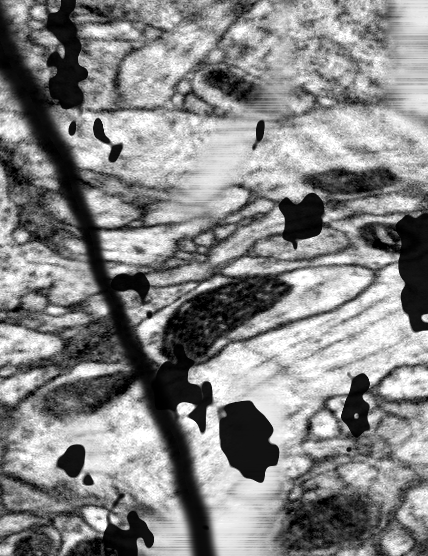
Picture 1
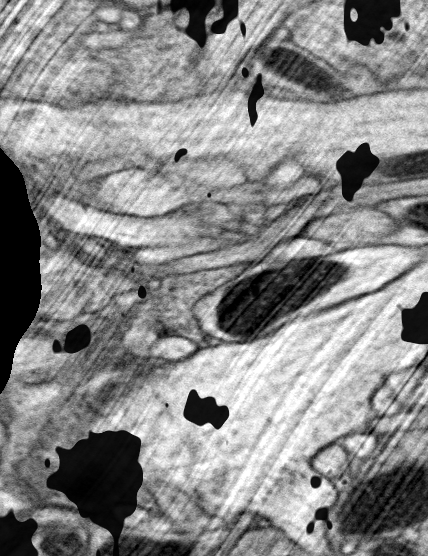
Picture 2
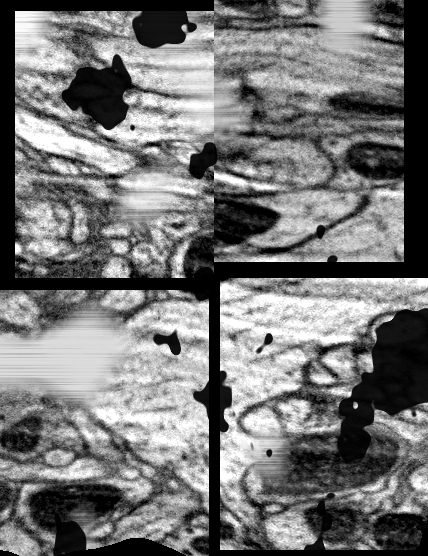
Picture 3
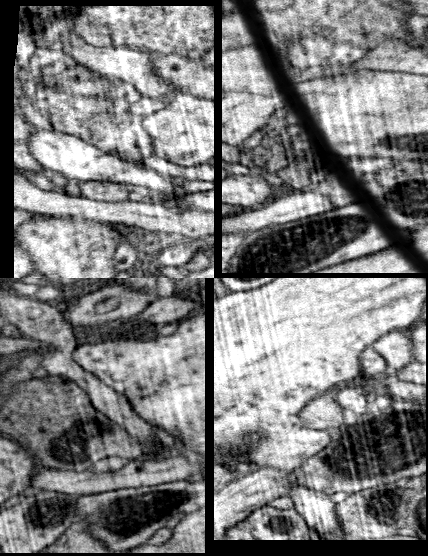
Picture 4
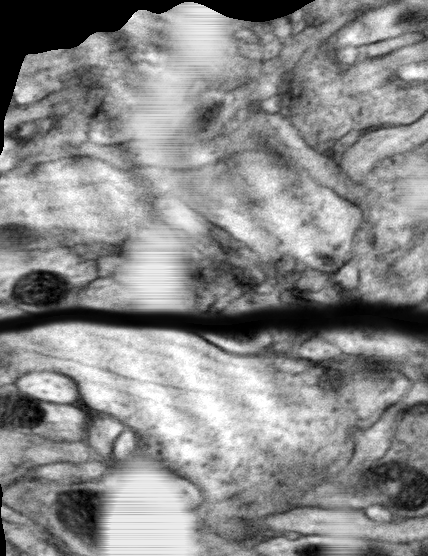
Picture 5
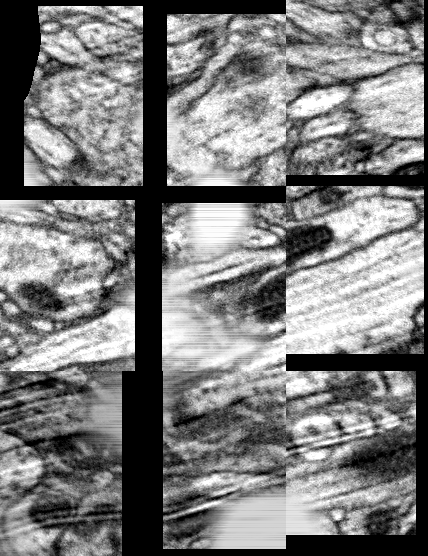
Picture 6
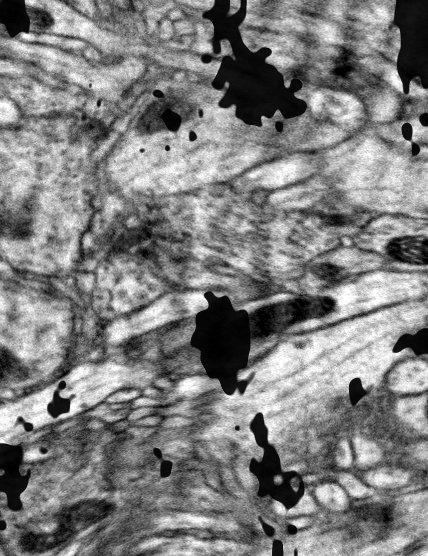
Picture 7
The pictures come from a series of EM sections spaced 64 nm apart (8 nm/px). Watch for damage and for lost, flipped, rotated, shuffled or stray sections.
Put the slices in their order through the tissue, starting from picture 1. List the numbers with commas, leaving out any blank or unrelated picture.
1, 2, 3, 4, 5, 6, 7

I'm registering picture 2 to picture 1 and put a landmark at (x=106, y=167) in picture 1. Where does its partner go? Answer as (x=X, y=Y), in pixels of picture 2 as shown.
(x=164, y=155)

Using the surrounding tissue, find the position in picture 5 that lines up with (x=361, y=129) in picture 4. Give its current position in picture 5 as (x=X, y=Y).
(x=98, y=218)

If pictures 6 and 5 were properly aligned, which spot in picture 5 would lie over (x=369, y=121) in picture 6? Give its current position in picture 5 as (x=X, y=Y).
(x=108, y=225)

